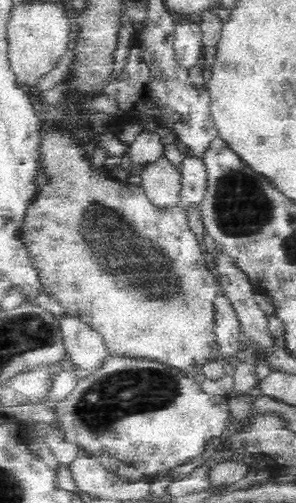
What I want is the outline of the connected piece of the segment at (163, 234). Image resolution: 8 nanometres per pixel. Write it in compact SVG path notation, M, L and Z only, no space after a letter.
M45 118L39 122L39 132L37 176L41 175L45 184L35 186L37 194L31 200L31 204L28 203L19 236L23 240L23 245L27 247L27 256L29 256L31 265L37 270L39 283L45 293L53 296L63 307L64 315L77 317L95 330L95 334L101 337L108 356L119 355L120 357L155 359L190 373L192 373L191 365L203 365L208 361L215 360L220 350L214 335L213 298L220 292L219 282L214 271L207 268L207 260L203 256L204 249L197 243L195 233L190 227L189 215L185 212L184 206L181 203L171 207L155 206L149 201L141 184L131 184L128 181L121 182L121 180L113 178L111 168L105 168L105 164L103 168L95 168L95 164L92 162L93 158L87 158L90 148L85 148L83 138L73 128L57 126L53 119L47 120Z

